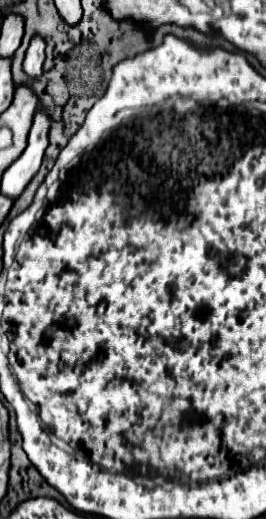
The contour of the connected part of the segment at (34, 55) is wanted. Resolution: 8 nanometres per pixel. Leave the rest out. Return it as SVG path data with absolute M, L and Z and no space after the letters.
M34 37L24 59L24 73L32 79L38 79L42 75L42 63L44 63L44 39Z

